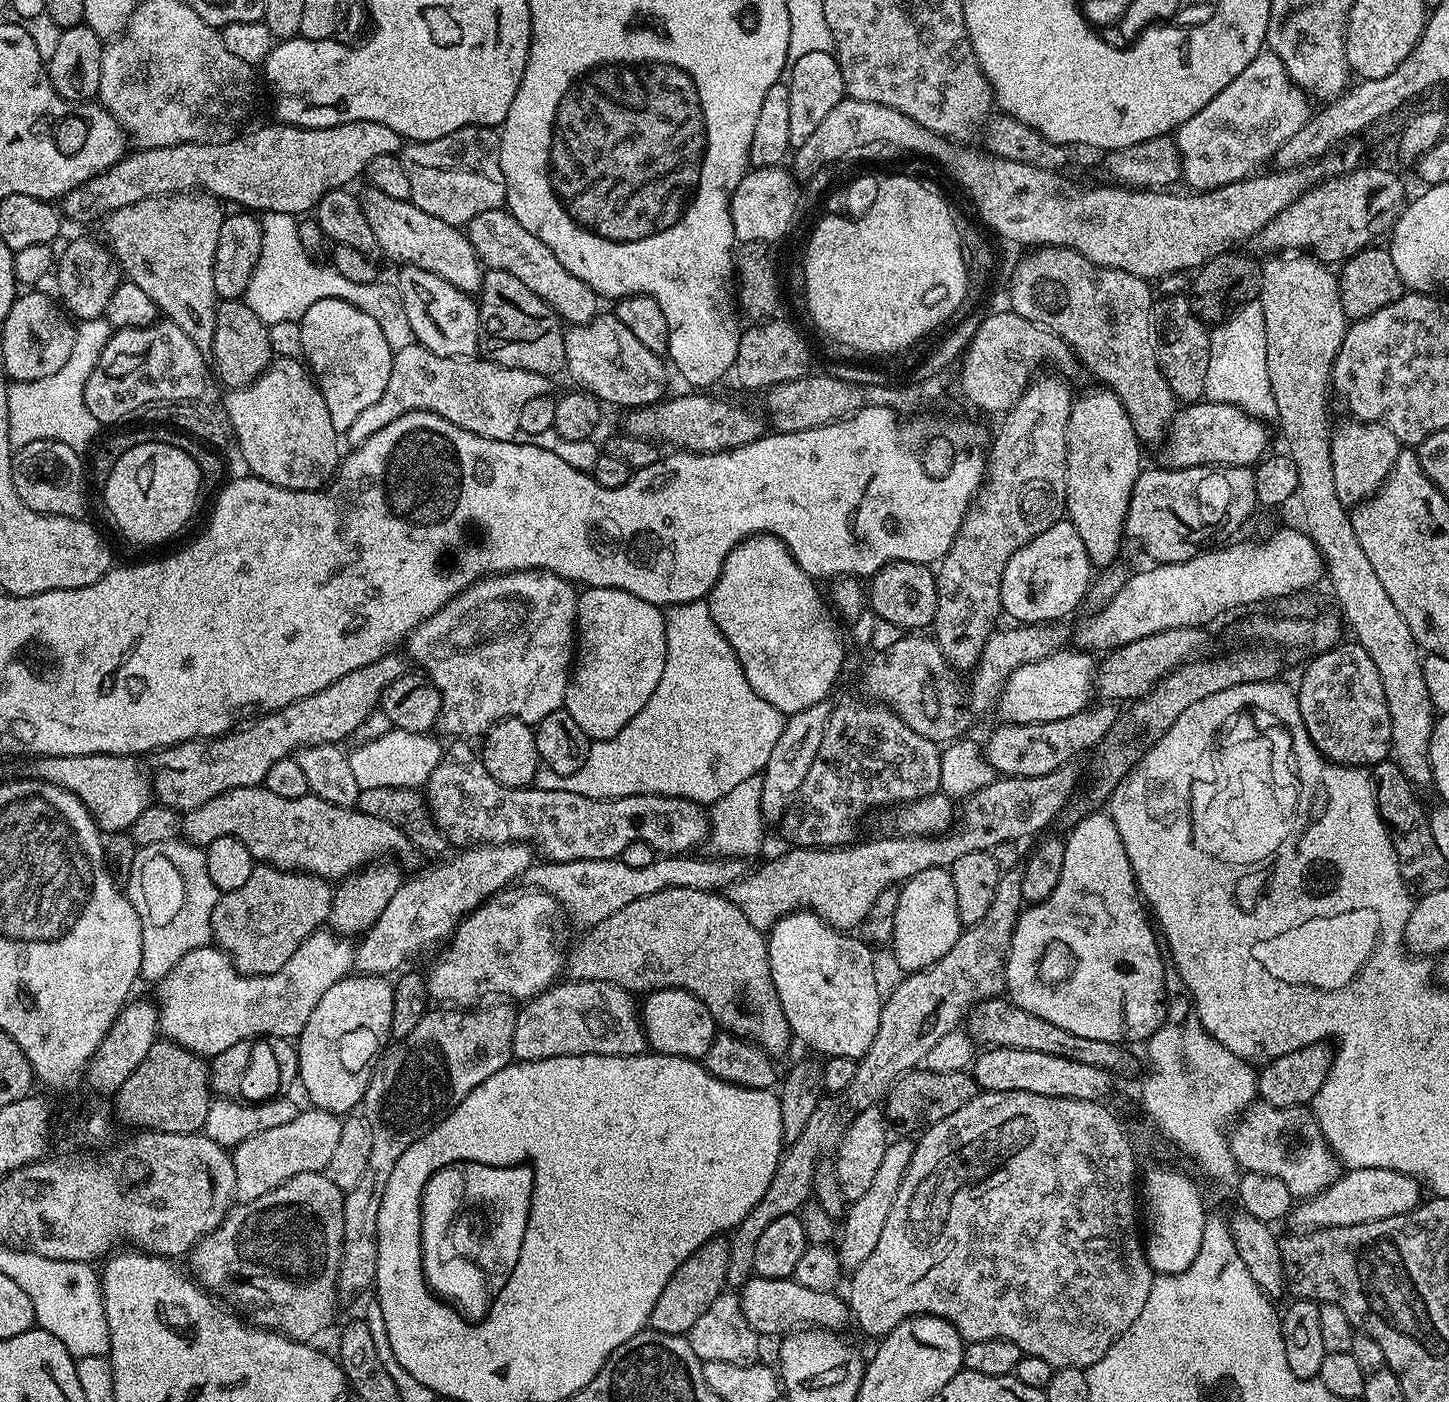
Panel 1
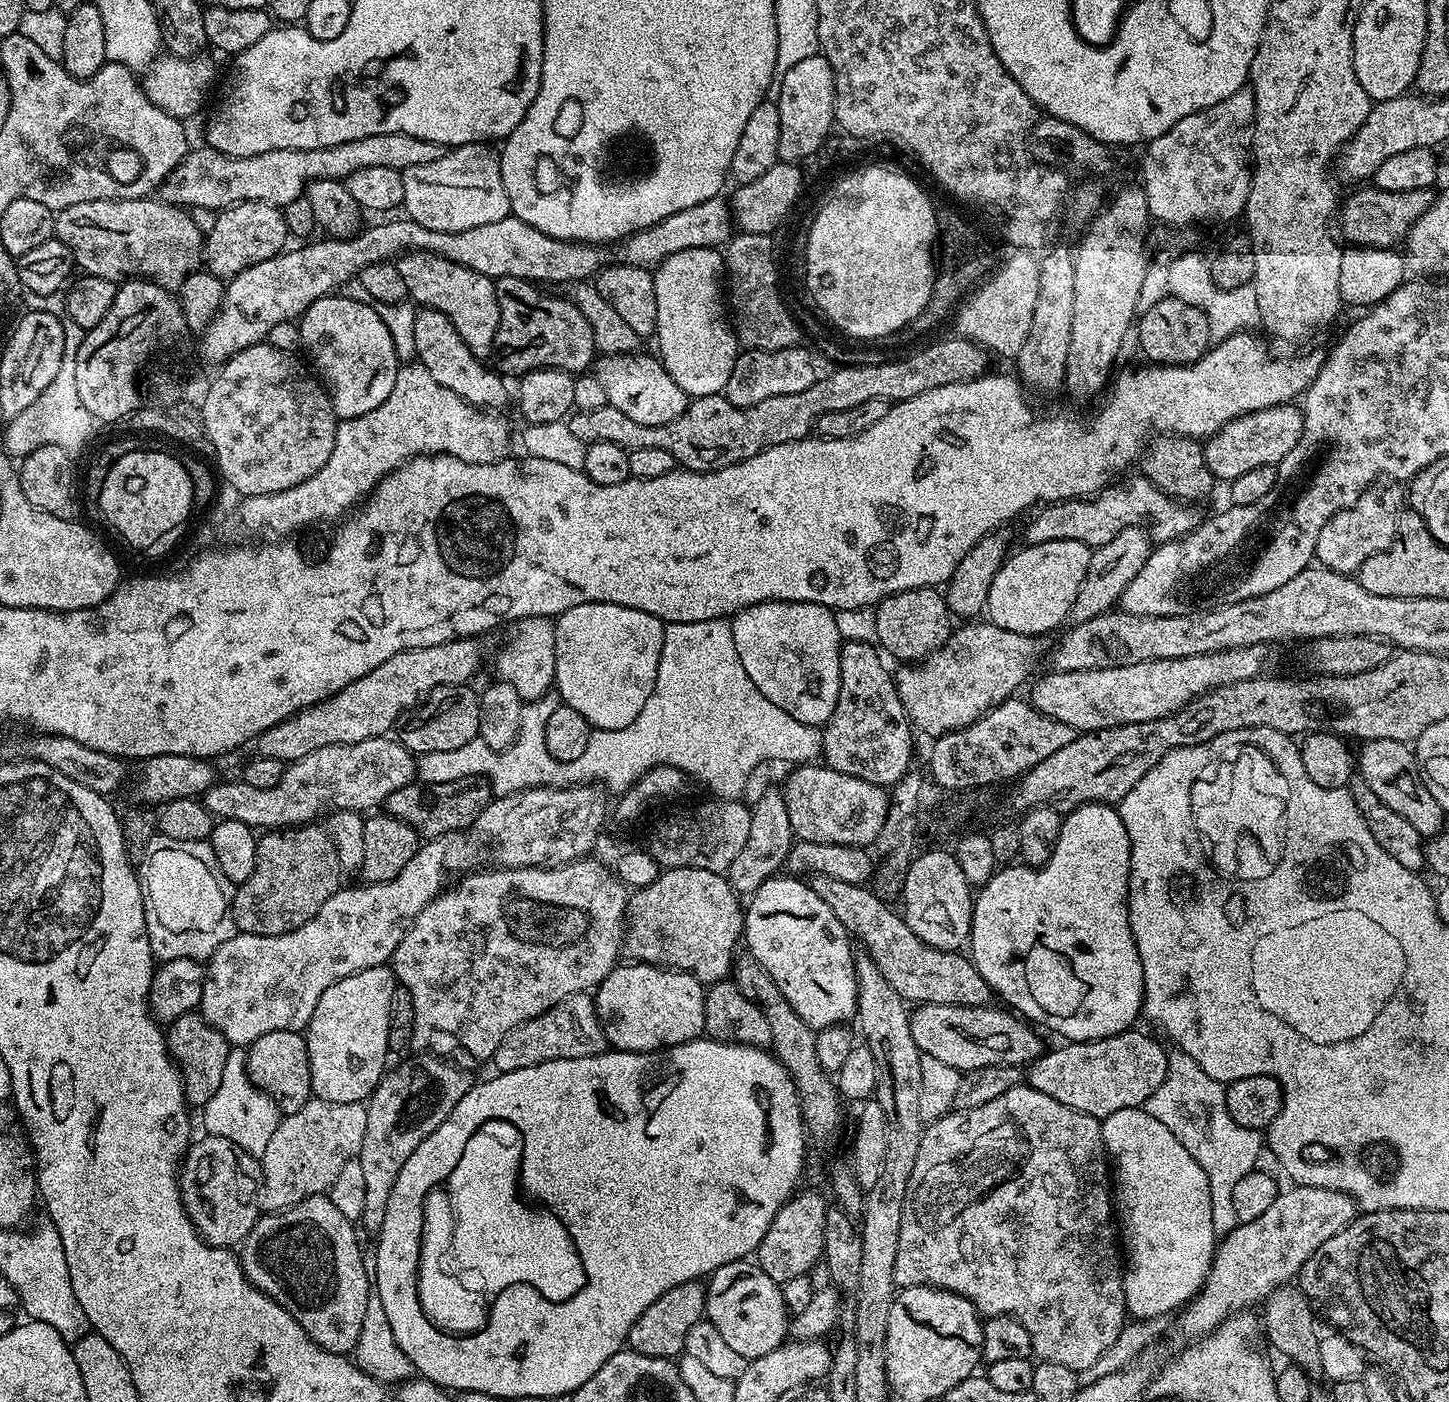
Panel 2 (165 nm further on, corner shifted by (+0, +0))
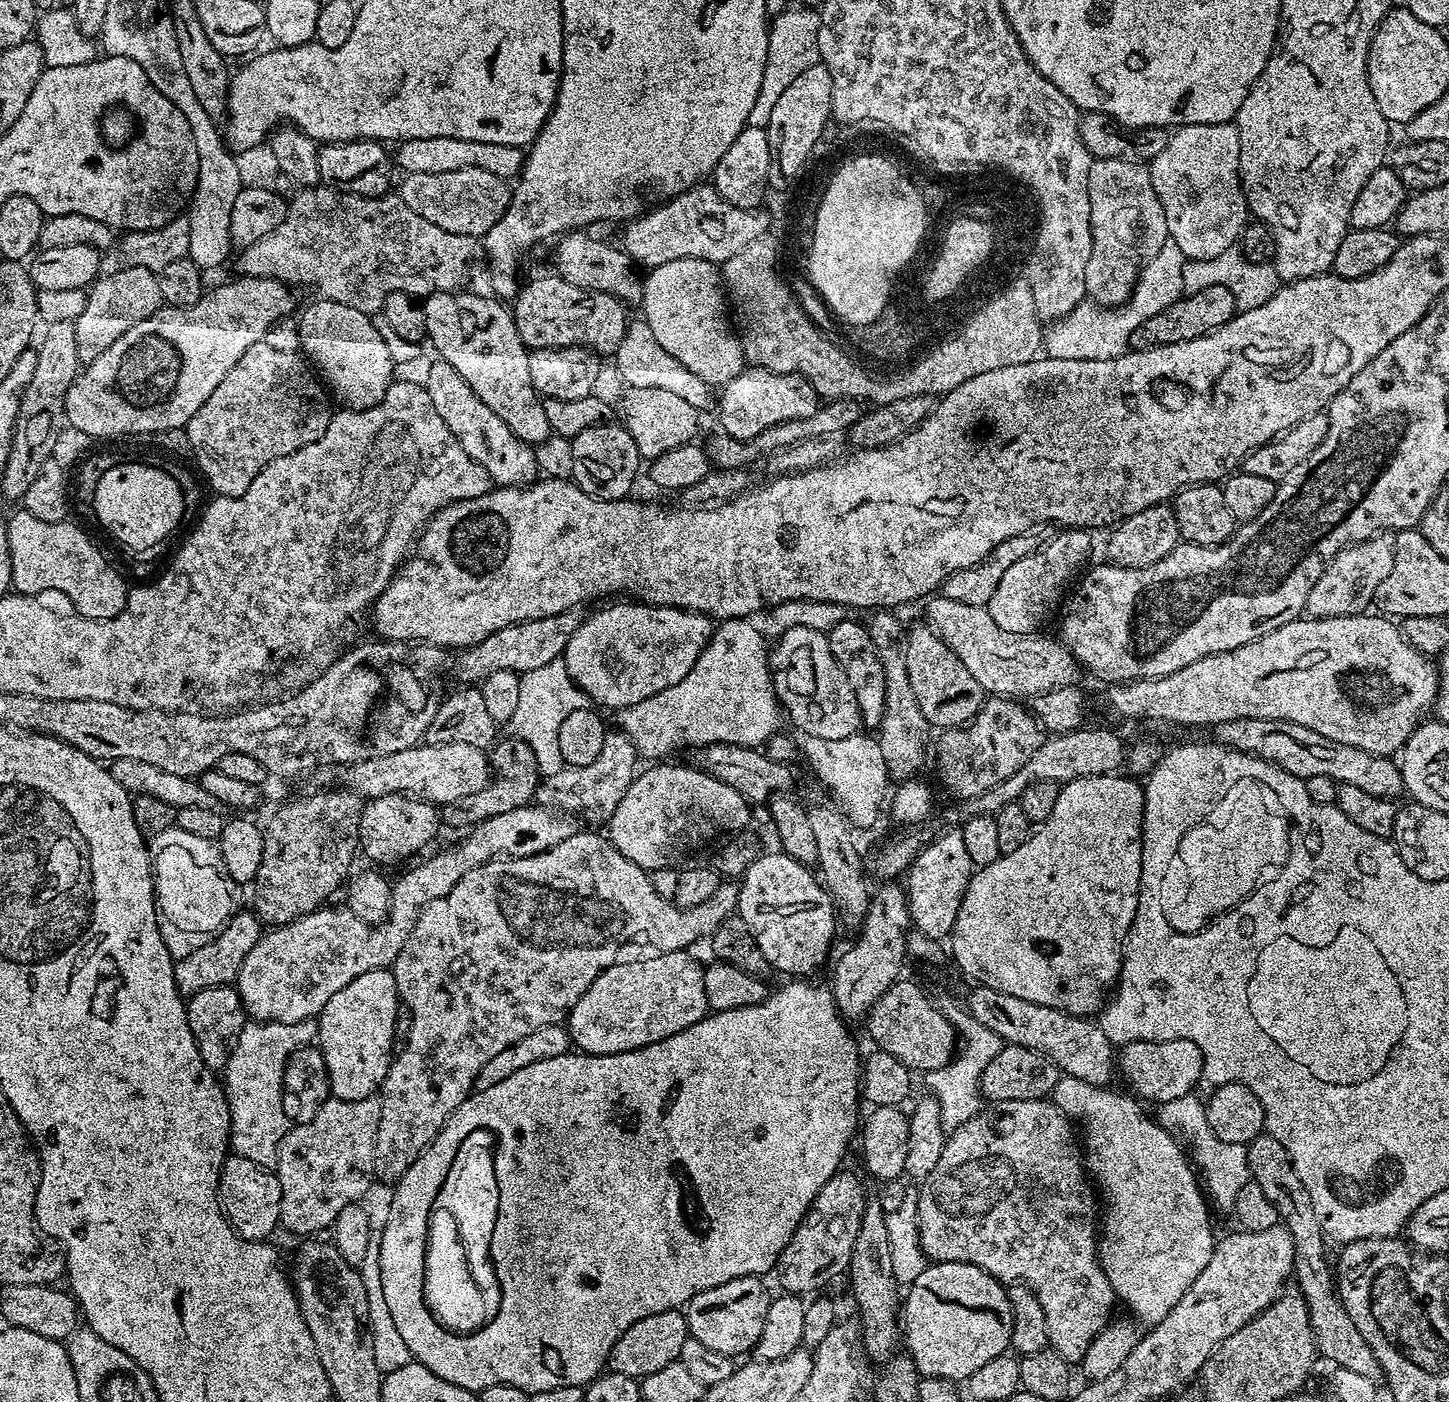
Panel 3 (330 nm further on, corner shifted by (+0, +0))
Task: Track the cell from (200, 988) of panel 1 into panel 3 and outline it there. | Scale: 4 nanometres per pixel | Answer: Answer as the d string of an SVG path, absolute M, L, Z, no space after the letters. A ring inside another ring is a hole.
M535 802L506 814L494 814L494 818L475 825L461 844L436 852L429 860L421 859L418 862L421 864L395 880L392 911L381 924L362 922L346 906L325 906L294 922L265 931L254 950L246 954L246 962L242 962L234 981L245 1013L256 1022L279 1024L297 1024L319 1017L326 1002L342 986L350 986L358 974L375 968L391 968L422 910L434 898L450 894L470 870L478 870L478 866L492 860L542 854L573 836L578 830L576 820L575 815L542 808Z

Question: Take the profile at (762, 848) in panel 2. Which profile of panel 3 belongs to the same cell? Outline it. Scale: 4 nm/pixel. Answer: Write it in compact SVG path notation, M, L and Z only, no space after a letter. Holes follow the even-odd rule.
M577 830L573 836L566 838L566 842L558 842L550 850L533 856L518 856L515 858L501 858L492 860L489 864L478 866L478 870L470 870L442 898L434 898L422 910L418 922L414 922L414 930L406 938L402 950L398 950L398 958L392 964L391 970L396 979L396 995L399 1003L406 1005L410 1010L410 1038L404 1048L395 1053L394 1062L388 1065L388 1073L380 1083L380 1121L378 1122L378 1138L374 1142L374 1162L372 1163L372 1175L387 1186L395 1185L397 1180L410 1170L410 1166L421 1156L434 1142L434 1138L446 1126L446 1122L462 1106L467 1096L471 1096L478 1078L478 1070L495 1058L506 1046L514 1046L514 1042L526 1038L526 1034L534 1034L534 1030L542 1030L542 1026L554 1026L564 1024L568 1015L572 1013L572 1007L590 990L594 978L602 974L610 966L618 966L622 962L638 962L641 956L657 952L682 952L691 949L691 944L699 940L707 941L736 912L736 903L740 897L740 886L736 882L721 882L718 890L706 898L706 902L698 902L689 908L681 908L679 904L662 898L662 894L654 891L650 886L650 875L640 868L630 858L626 858L612 845L607 835L596 832L584 832Z

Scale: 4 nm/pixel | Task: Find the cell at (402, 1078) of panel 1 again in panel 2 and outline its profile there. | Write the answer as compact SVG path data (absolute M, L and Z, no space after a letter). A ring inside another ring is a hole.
M416 1054L420 1056L412 1056L409 1060L404 1060L400 1064L400 1068L385 1071L380 1084L372 1092L366 1101L366 1138L362 1138L362 1146L360 1147L359 1161L362 1166L362 1174L366 1181L366 1210L362 1210L359 1218L361 1225L372 1230L379 1230L382 1222L386 1218L386 1202L390 1202L390 1190L394 1190L394 1182L398 1182L398 1173L402 1171L402 1166L406 1166L406 1158L410 1158L410 1154L414 1154L414 1150L418 1150L418 1146L422 1146L422 1142L426 1138L430 1138L430 1134L434 1134L434 1130L438 1130L438 1126L442 1126L442 1122L446 1122L448 1115L454 1110L454 1106L458 1106L458 1102L462 1102L462 1098L469 1092L474 1083L474 1077L468 1072L463 1072L456 1064L451 1064L448 1060L439 1060L436 1056L424 1056L428 1054Z

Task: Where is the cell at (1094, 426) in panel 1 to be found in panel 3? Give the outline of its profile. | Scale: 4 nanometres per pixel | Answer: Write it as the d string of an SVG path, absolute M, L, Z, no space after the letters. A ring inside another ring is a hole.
M1118 158L1093 159L1088 171L1088 197L1092 245L1084 267L1084 291L1091 303L1102 308L1115 308L1129 300L1132 287L1148 257L1168 240L1166 218L1162 214L1158 196L1154 194L1152 173L1144 164L1122 162Z

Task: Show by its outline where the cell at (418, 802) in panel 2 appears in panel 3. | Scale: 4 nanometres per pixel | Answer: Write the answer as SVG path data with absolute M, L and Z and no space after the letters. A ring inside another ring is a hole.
M515 734L509 735L509 740L497 739L490 752L490 763L494 775L485 788L478 794L470 794L467 798L458 798L458 802L450 802L439 809L441 821L452 828L471 829L484 820L494 818L494 814L506 814L515 808L521 808L533 803L536 787L542 779L538 770L538 762L534 758L534 750L526 746Z

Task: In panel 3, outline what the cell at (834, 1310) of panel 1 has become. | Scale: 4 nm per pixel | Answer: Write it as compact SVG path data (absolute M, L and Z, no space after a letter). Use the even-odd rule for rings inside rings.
M743 1276L694 1294L694 1298L690 1298L686 1305L689 1337L702 1342L702 1346L710 1350L718 1350L718 1354L733 1358L739 1358L743 1352L751 1353L758 1338L762 1338L766 1310L772 1301L764 1282L759 1276Z

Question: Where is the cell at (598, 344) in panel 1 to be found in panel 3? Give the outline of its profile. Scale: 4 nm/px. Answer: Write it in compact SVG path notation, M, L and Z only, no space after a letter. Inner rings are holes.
M628 388L624 393L622 409L624 428L634 438L634 446L638 446L638 454L650 462L666 450L674 450L676 446L682 446L695 441L696 427L700 424L701 413L690 402L685 402L681 397L667 390L642 390L641 388Z

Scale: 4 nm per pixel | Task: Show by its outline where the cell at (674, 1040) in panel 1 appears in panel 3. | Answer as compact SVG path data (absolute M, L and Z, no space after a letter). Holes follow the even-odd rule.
M688 950L682 952L657 952L655 954L641 956L638 962L622 962L618 966L610 966L602 974L598 974L598 978L594 978L590 990L586 990L586 994L582 994L582 998L578 998L578 1002L572 1007L572 1013L568 1015L566 1027L571 1043L575 1045L579 1051L589 1056L613 1056L614 1054L622 1054L623 1052L632 1053L642 1046L650 1046L654 1042L662 1042L666 1038L670 1038L690 1026L694 1026L694 1022L703 1020L710 1012L708 1003L706 1002L706 982L704 981L705 965L703 963L699 964L699 962L691 956L692 954L693 953Z

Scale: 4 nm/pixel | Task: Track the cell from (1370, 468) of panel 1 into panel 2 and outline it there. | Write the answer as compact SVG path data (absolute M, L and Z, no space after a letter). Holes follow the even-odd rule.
M1385 483L1380 496L1369 490L1358 498L1352 508L1342 510L1322 526L1322 534L1318 534L1315 559L1331 572L1345 574L1359 573L1362 562L1366 558L1374 558L1374 554L1385 552L1396 540L1396 531L1400 515L1406 510L1406 492L1399 483Z

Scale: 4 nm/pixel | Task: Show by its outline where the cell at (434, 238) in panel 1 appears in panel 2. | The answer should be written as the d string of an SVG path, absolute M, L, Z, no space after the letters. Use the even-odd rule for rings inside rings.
M405 252L395 261L395 266L406 282L408 296L417 305L446 314L446 318L454 322L454 330L462 334L462 342L466 342L475 356L484 358L487 357L487 352L489 355L493 351L500 321L493 277L483 276L474 270L463 268L458 262L450 262L429 252Z

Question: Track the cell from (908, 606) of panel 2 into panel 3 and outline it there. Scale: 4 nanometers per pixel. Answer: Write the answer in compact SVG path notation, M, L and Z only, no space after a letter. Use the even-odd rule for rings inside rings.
M931 627L907 629L902 640L906 678L914 689L914 698L922 706L922 714L933 729L958 728L968 723L984 704L986 693L974 682L974 674L958 662L958 658L946 642Z

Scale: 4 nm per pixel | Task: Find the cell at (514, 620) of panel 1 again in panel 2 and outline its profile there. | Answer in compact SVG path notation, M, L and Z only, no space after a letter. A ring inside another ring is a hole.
M523 616L521 620L511 621L507 625L508 641L500 648L496 656L496 676L504 680L514 690L518 690L521 701L536 700L553 691L556 683L556 651L554 650L555 623L546 616Z

